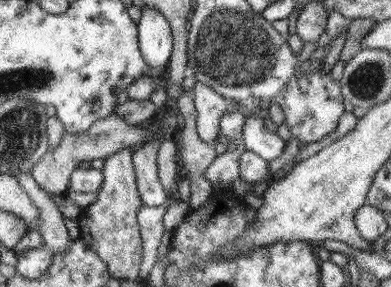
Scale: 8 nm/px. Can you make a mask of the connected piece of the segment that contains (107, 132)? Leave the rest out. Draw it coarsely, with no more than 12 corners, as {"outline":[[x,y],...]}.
{"outline":[[113,114],[83,134],[64,133],[59,146],[30,168],[46,193],[65,195],[77,164],[169,136],[167,116],[155,129]]}

